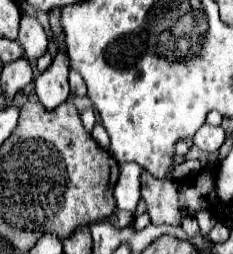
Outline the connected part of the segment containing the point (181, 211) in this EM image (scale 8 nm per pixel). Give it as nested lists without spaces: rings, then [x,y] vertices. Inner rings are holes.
[[[142,172],[140,182],[142,200],[148,206],[152,224],[180,224],[186,214],[192,214],[192,210],[180,204],[180,190],[176,188],[176,182],[156,180],[154,176],[148,176],[148,172]]]

